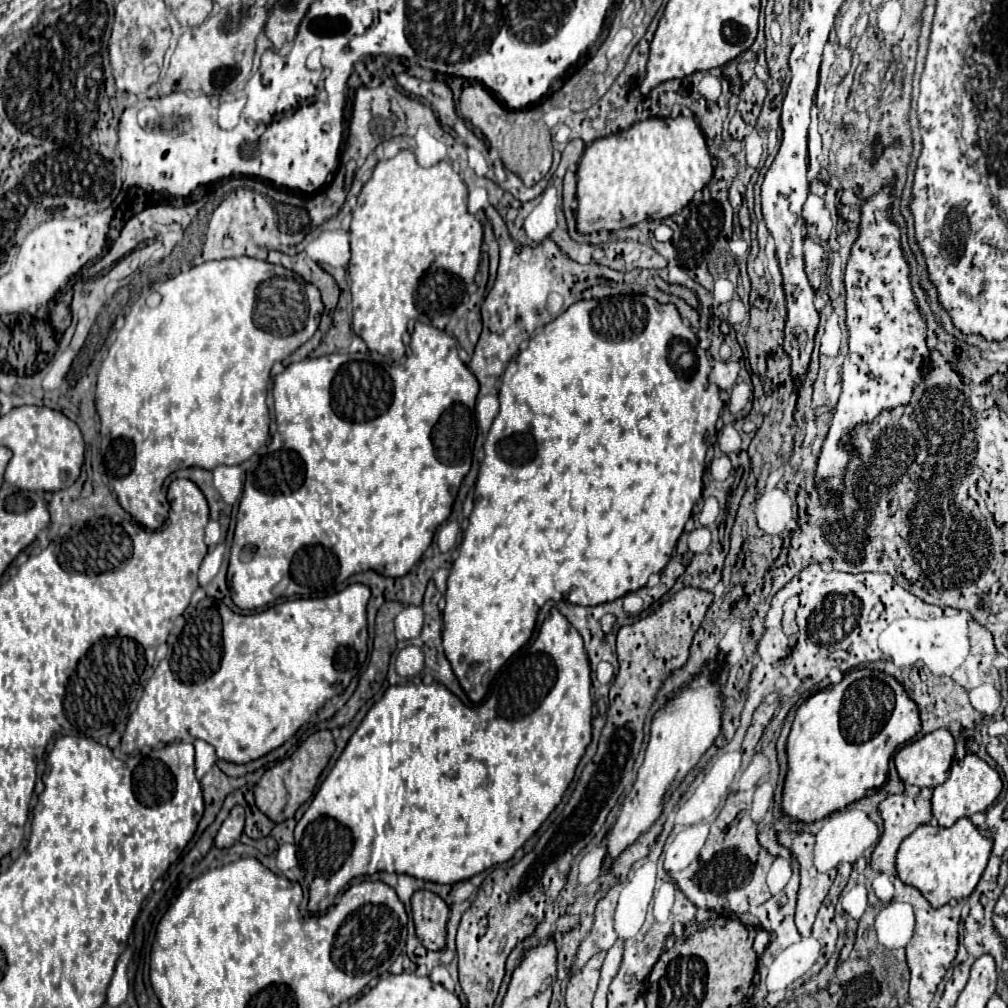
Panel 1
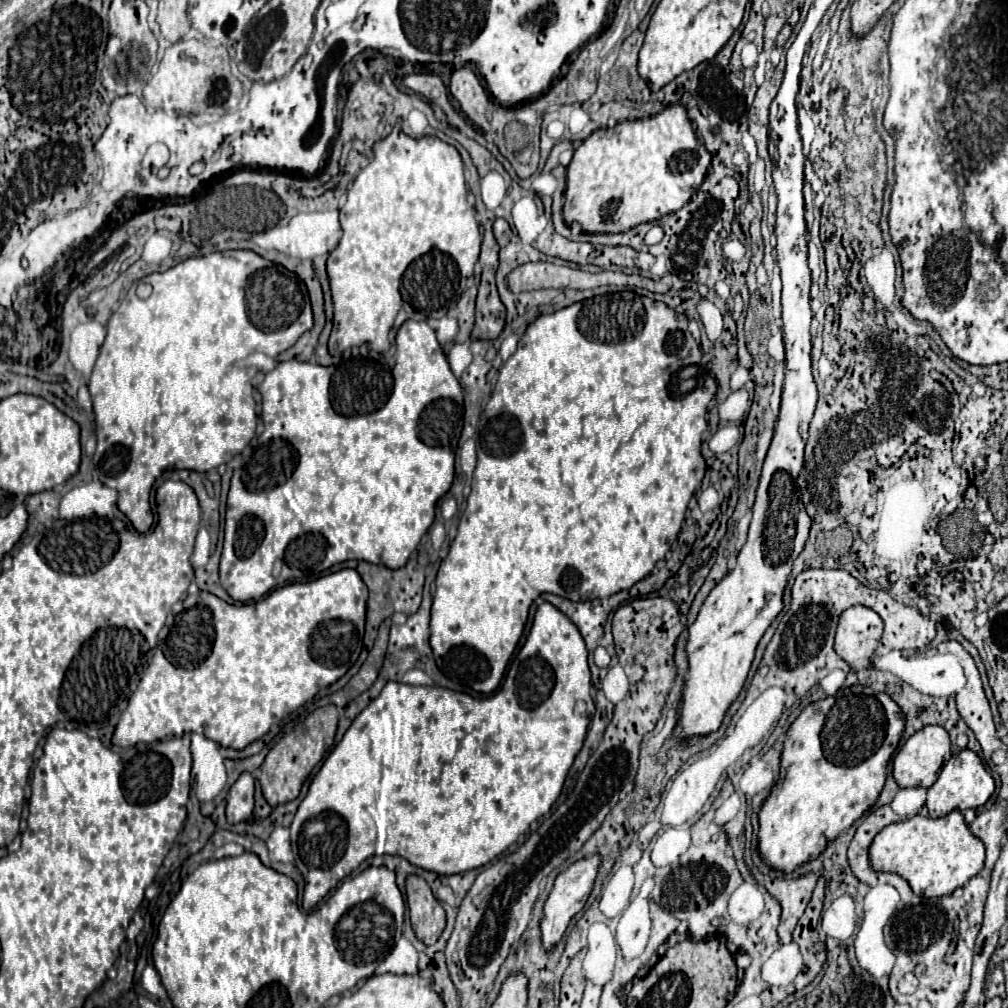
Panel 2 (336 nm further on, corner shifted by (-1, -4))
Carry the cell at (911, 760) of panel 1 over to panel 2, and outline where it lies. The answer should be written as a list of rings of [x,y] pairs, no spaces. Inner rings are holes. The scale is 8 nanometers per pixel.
[[[925,726],[917,730],[895,754],[893,758],[893,776],[901,788],[911,788],[911,786],[921,786],[929,788],[935,784],[941,766],[945,760],[951,756],[951,742],[949,734],[941,726]]]

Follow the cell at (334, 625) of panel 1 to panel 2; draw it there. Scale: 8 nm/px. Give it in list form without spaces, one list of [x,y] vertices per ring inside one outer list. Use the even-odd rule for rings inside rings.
[[[345,568],[345,570],[337,570],[331,572],[327,576],[321,576],[317,580],[311,582],[295,582],[295,584],[287,584],[281,586],[277,590],[273,590],[269,596],[265,596],[259,602],[253,604],[227,604],[225,600],[217,598],[211,592],[199,592],[199,600],[195,606],[185,608],[183,612],[179,612],[175,616],[173,626],[169,628],[169,636],[159,644],[159,648],[155,650],[155,656],[149,662],[149,668],[145,670],[145,676],[141,678],[137,690],[131,694],[129,704],[125,708],[125,712],[121,714],[121,720],[113,732],[113,744],[115,746],[133,746],[137,742],[155,742],[168,736],[181,736],[185,732],[195,732],[195,724],[203,724],[203,734],[207,738],[211,738],[213,742],[217,742],[219,746],[225,748],[235,748],[241,750],[247,744],[251,744],[253,740],[261,738],[263,734],[269,732],[269,728],[273,726],[273,720],[285,718],[293,708],[303,706],[305,702],[309,702],[321,688],[333,684],[335,680],[339,680],[357,660],[361,648],[363,648],[363,630],[365,630],[365,600],[367,600],[367,588],[359,576],[357,570],[353,568]],[[211,622],[213,622],[213,630],[215,630],[215,638],[213,638],[213,646],[211,646]]]

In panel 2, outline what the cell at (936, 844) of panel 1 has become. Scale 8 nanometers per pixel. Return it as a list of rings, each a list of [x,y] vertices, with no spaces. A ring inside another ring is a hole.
[[[959,810],[943,818],[913,816],[885,826],[869,846],[869,862],[875,872],[893,872],[905,878],[917,896],[933,898],[951,894],[973,878],[985,862],[985,846],[967,828]]]

